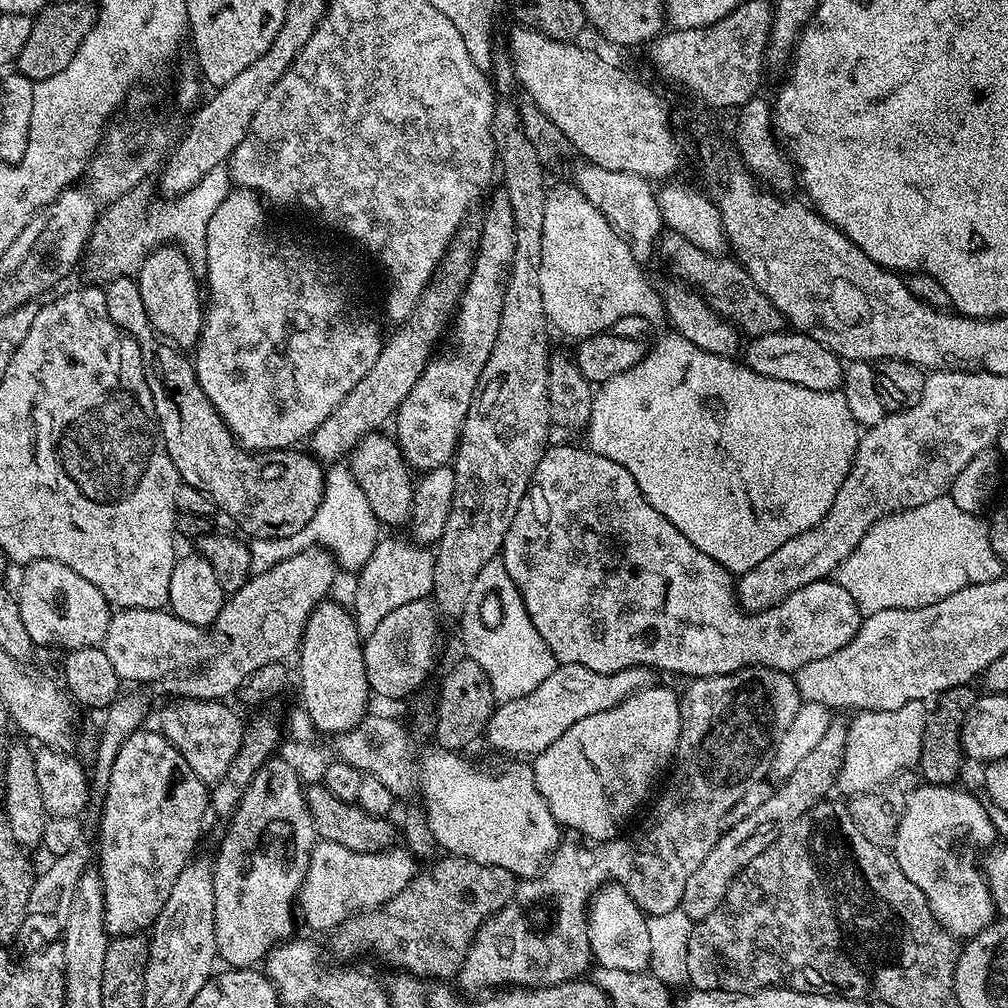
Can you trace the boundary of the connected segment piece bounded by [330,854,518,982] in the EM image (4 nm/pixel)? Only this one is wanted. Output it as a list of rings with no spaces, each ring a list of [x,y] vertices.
[[[444,854],[435,862],[421,867],[405,889],[384,905],[355,913],[337,925],[330,936],[332,952],[341,956],[344,962],[352,962],[355,956],[364,956],[369,952],[385,960],[392,970],[407,972],[410,976],[423,976],[426,980],[448,982],[458,976],[467,950],[471,948],[472,940],[484,920],[513,903],[517,892],[518,880],[510,870],[486,866],[465,856]]]

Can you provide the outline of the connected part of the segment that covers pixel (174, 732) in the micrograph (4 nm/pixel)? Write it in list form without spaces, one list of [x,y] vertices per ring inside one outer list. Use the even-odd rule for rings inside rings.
[[[184,698],[175,702],[161,712],[159,731],[182,754],[200,781],[209,786],[217,784],[241,748],[246,727],[243,718],[223,701]]]

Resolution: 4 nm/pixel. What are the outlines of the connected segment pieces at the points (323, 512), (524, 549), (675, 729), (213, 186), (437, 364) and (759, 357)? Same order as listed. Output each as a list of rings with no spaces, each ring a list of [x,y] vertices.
[[[336,462],[327,469],[324,477],[324,501],[320,503],[314,518],[310,518],[305,528],[286,538],[251,541],[252,570],[253,573],[268,571],[284,559],[316,545],[327,549],[341,569],[344,567],[359,570],[382,539],[380,531],[382,525],[377,520],[374,510],[370,510],[370,502],[366,502],[366,494],[362,494],[362,486],[358,486],[351,467],[347,463]]]
[[[555,444],[545,451],[543,458],[538,462],[530,486],[522,498],[522,506],[518,506],[514,522],[510,522],[510,530],[504,539],[502,559],[514,586],[518,586],[522,594],[522,602],[530,614],[530,622],[534,622],[534,630],[538,630],[542,642],[559,663],[586,666],[586,670],[602,674],[614,674],[627,668],[651,668],[660,674],[677,672],[678,675],[684,676],[683,678],[721,676],[757,666],[795,674],[799,668],[806,666],[806,662],[818,662],[818,658],[826,658],[834,654],[834,650],[842,650],[842,646],[846,646],[855,638],[856,631],[860,629],[862,614],[854,598],[850,598],[850,594],[846,594],[846,590],[842,590],[842,586],[832,578],[815,580],[794,590],[794,594],[790,594],[773,608],[745,614],[734,595],[733,573],[714,562],[710,554],[702,554],[702,550],[698,550],[698,546],[694,546],[694,542],[690,542],[686,534],[666,522],[666,518],[662,518],[662,514],[658,514],[658,510],[654,510],[654,506],[646,502],[642,490],[638,490],[638,482],[634,482],[626,466],[610,462],[610,458],[593,452],[587,446],[575,448],[572,444]]]
[[[662,684],[653,685],[636,692],[610,710],[590,714],[570,726],[566,733],[533,759],[531,769],[535,776],[535,786],[561,827],[570,828],[582,836],[610,836],[612,824],[616,824],[616,816],[624,812],[624,804],[620,804],[620,800],[647,803],[664,765],[666,768],[676,753],[680,734],[681,712],[677,691]]]
[[[221,166],[210,170],[189,192],[183,192],[181,196],[169,199],[168,204],[160,208],[157,216],[152,216],[148,220],[148,212],[144,209],[144,204],[140,200],[135,200],[135,195],[129,194],[120,197],[119,200],[112,201],[96,217],[96,226],[92,229],[92,237],[88,239],[86,245],[86,264],[88,268],[97,276],[97,281],[107,282],[117,280],[119,276],[135,277],[140,268],[146,262],[146,258],[158,248],[165,246],[175,246],[181,248],[186,254],[188,261],[192,263],[192,270],[197,274],[207,273],[206,264],[206,226],[210,226],[210,217],[222,202],[226,202],[229,192],[233,191],[234,185],[227,167]]]
[[[502,186],[497,187],[496,197],[484,212],[480,234],[482,239],[476,261],[450,328],[452,348],[456,352],[437,355],[428,361],[424,373],[418,382],[414,382],[414,390],[406,394],[394,417],[396,445],[409,469],[420,474],[443,468],[455,457],[464,419],[481,385],[480,375],[490,358],[490,350],[494,350],[498,322],[502,318],[504,287],[514,262],[514,210],[508,201],[508,192]]]
[[[795,330],[753,337],[744,348],[745,365],[759,376],[772,377],[810,390],[832,392],[843,383],[844,366],[839,356],[808,335]]]

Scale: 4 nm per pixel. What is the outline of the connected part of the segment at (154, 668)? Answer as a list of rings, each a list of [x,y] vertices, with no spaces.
[[[125,608],[113,611],[102,647],[121,681],[137,680],[140,683],[137,685],[148,686],[144,684],[160,680],[163,676],[175,677],[199,665],[209,653],[209,644],[205,629],[182,622],[182,618],[178,618],[171,610]]]

